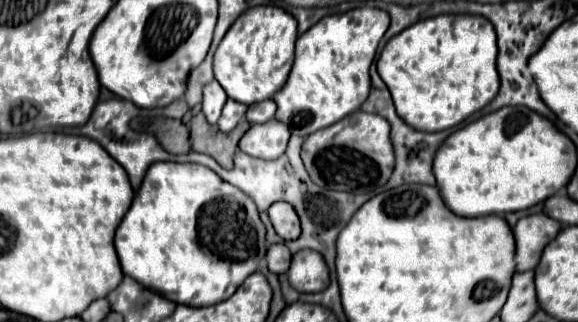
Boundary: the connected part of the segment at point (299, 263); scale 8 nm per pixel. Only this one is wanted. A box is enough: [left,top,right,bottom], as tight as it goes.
[288,249,330,293]

